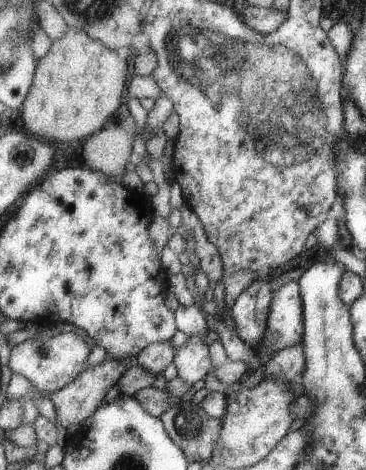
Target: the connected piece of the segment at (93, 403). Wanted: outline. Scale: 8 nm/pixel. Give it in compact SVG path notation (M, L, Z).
M106 355L105 359L99 365L93 368L87 367L74 381L71 381L65 388L57 392L41 392L44 397L52 400L56 407L57 421L60 425L67 429L69 425L78 424L85 419L91 418L97 409L106 402L105 395L109 393L109 389L118 386L119 381L124 377L124 374L134 365L137 360L131 357L117 357Z

